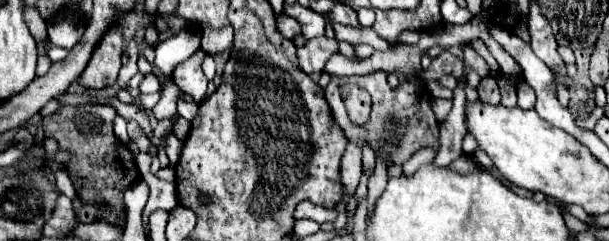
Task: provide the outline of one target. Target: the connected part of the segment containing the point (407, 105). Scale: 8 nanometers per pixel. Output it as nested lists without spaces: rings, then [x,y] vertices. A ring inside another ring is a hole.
[[[378,70],[374,74],[368,76],[332,76],[330,84],[326,86],[326,100],[332,108],[334,120],[336,124],[342,126],[346,138],[358,146],[368,144],[372,146],[372,150],[376,152],[376,156],[386,158],[386,162],[390,166],[402,166],[414,152],[422,150],[422,148],[432,148],[438,150],[440,140],[438,140],[438,132],[440,132],[440,124],[434,118],[434,112],[430,108],[430,92],[426,90],[426,82],[416,76],[416,74],[404,74],[404,72],[396,72],[400,84],[396,88],[390,88],[390,84],[386,82],[386,72]],[[342,84],[358,84],[360,88],[368,90],[372,96],[372,112],[370,112],[370,120],[364,126],[354,126],[348,122],[348,114],[344,110],[344,102],[340,100],[340,92],[338,88]]]

